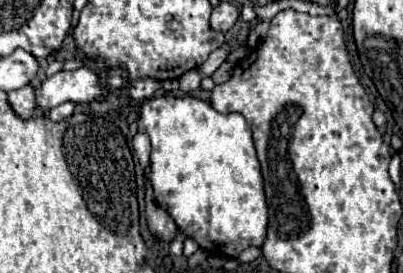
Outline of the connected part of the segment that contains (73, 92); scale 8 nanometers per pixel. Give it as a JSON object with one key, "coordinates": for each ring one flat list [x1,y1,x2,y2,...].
{"coordinates":[[78,68,72,72,56,72,36,88,36,108,50,112,52,108,68,102,92,102,102,96,98,74,90,68]]}

